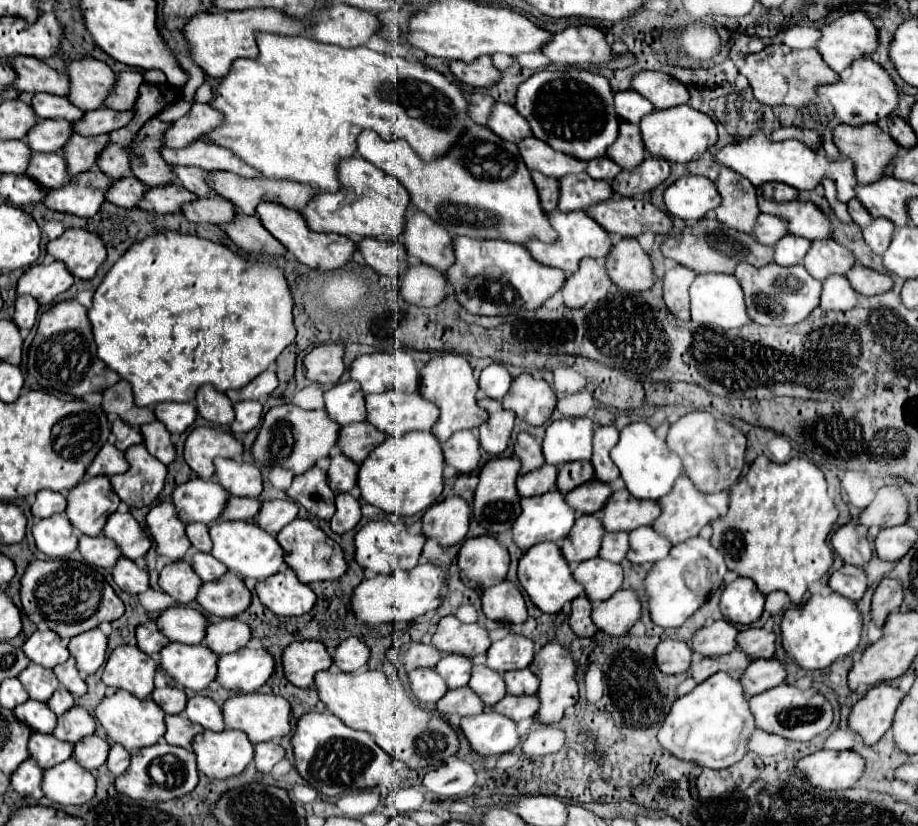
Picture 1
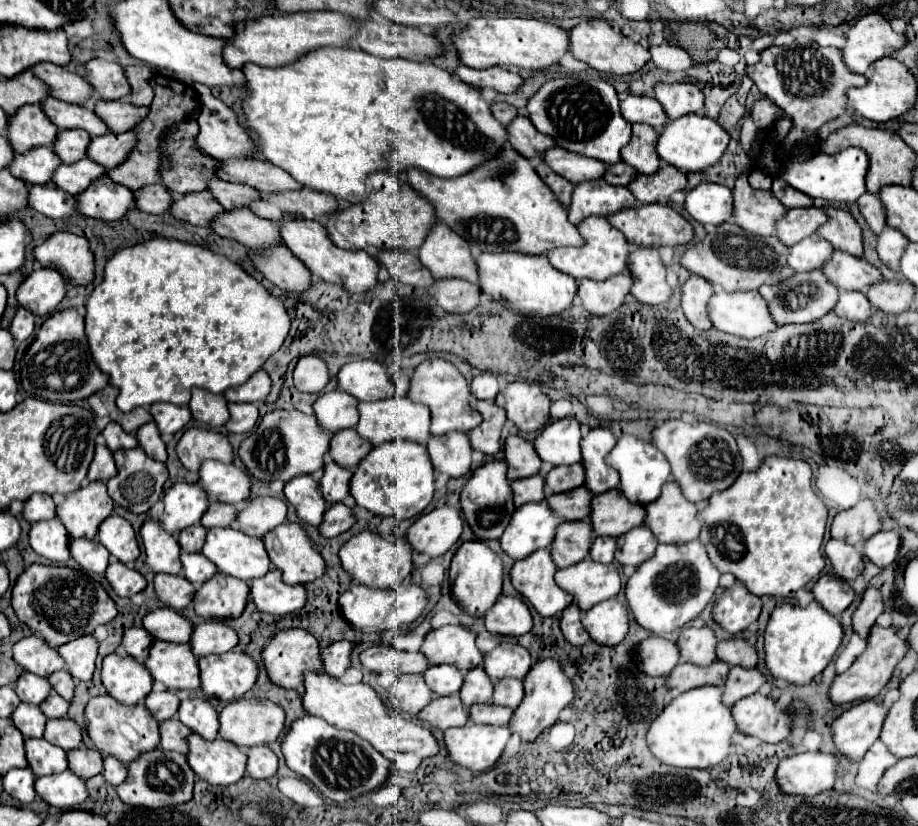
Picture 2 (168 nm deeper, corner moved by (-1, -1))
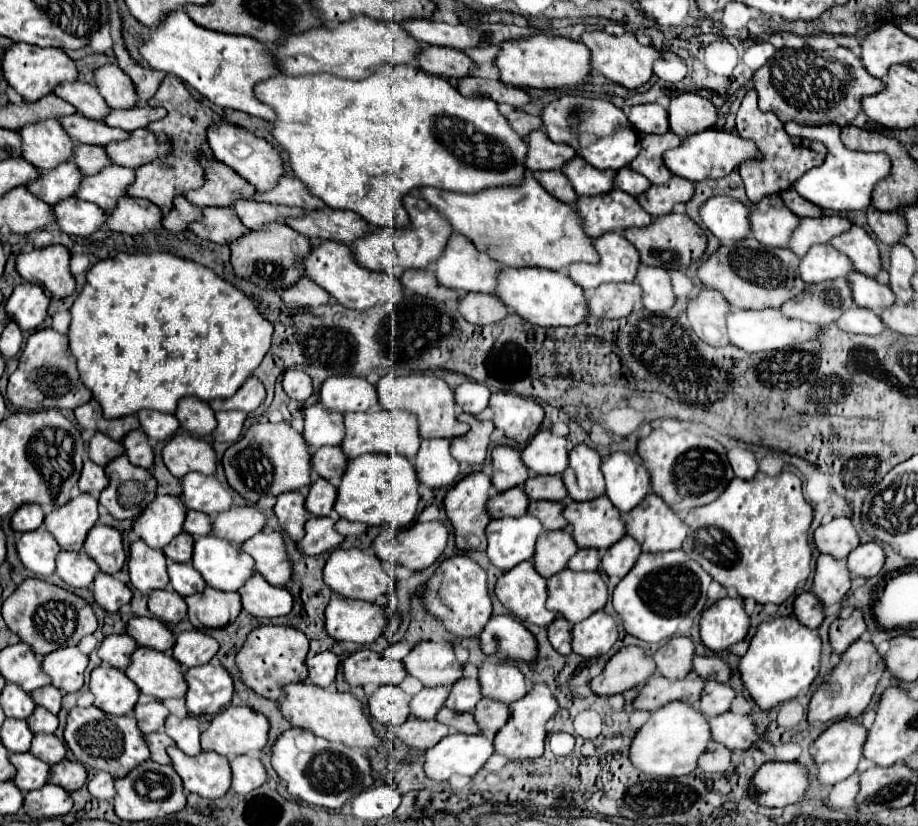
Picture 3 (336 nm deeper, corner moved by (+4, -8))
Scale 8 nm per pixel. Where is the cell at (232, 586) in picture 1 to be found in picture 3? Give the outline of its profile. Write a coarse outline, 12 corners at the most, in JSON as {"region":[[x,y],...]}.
{"region":[[205,587],[185,597],[195,629],[233,623],[241,611],[237,591]]}

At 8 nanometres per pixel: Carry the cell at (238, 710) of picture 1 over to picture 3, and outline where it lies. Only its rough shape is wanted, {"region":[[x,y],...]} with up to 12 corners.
{"region":[[227,707],[203,731],[205,751],[237,757],[267,745],[269,719]]}

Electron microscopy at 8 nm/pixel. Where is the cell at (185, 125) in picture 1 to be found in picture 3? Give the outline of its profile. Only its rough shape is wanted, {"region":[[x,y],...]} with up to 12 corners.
{"region":[[211,123],[207,143],[257,191],[283,175],[279,153],[251,131]]}

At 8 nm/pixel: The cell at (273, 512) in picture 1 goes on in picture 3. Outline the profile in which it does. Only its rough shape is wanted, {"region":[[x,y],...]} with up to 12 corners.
{"region":[[231,507],[213,519],[213,535],[243,545],[263,531],[267,515]]}

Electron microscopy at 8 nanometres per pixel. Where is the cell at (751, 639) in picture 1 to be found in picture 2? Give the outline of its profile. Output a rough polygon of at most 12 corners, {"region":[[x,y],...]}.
{"region":[[724,640],[716,658],[730,666],[754,668],[756,648],[746,640]]}

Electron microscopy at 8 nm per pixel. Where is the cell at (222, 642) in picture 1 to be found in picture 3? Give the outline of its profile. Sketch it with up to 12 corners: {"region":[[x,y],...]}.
{"region":[[203,631],[177,635],[173,657],[185,667],[209,663],[219,643]]}

